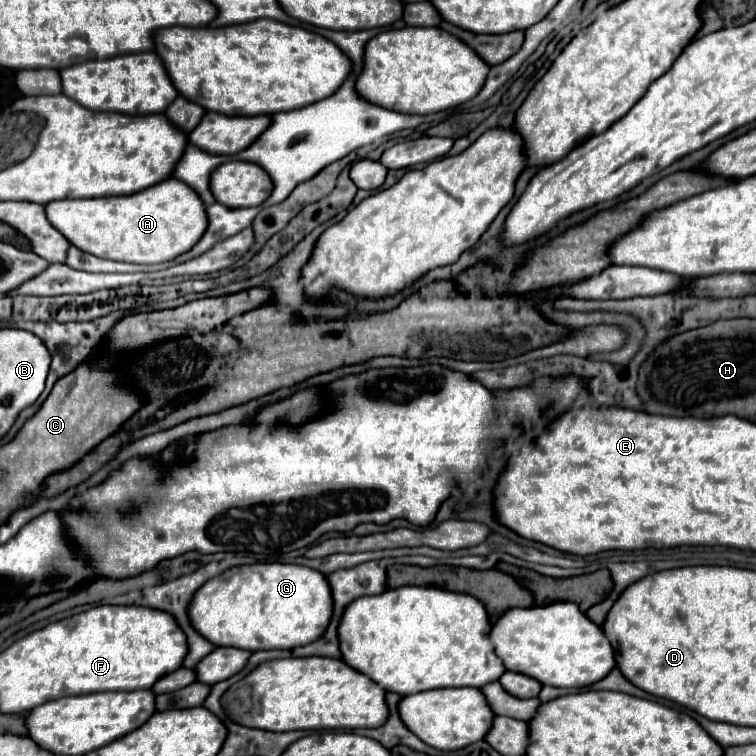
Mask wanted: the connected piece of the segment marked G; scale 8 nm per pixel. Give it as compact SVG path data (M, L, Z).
M253 563L253 565L237 565L221 575L209 579L201 585L189 607L187 615L195 631L199 631L207 641L217 647L237 647L245 651L261 651L261 649L293 649L297 645L307 645L325 633L331 617L331 589L325 581L325 575L315 569L303 565L289 563Z

